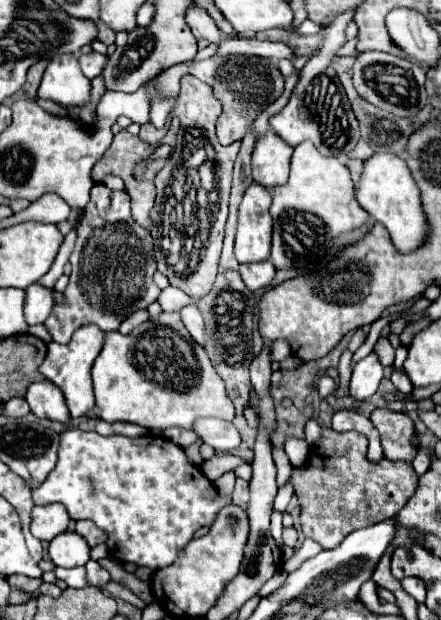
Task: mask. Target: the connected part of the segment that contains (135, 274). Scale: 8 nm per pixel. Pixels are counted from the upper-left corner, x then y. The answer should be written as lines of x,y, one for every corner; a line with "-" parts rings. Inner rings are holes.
101,182
91,190
91,202
77,226
77,244
69,262
73,270
65,290
65,304
57,304
45,322
51,338
59,344
67,344
71,334
85,324
97,324
105,332
117,330
129,314
147,308
161,292
153,282
157,262
149,230
131,218
129,194
109,190

